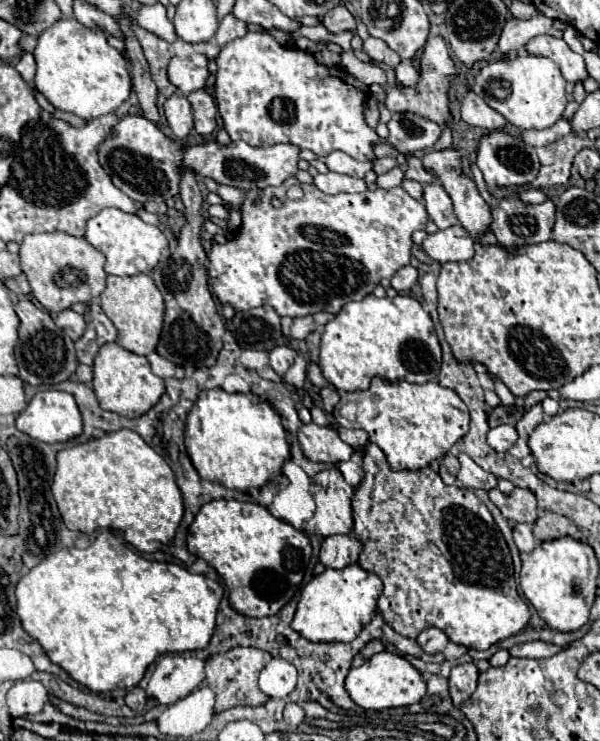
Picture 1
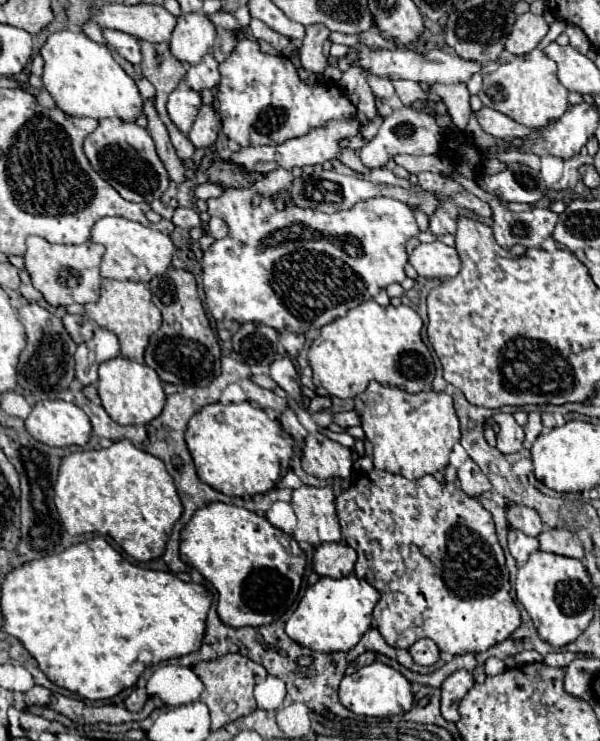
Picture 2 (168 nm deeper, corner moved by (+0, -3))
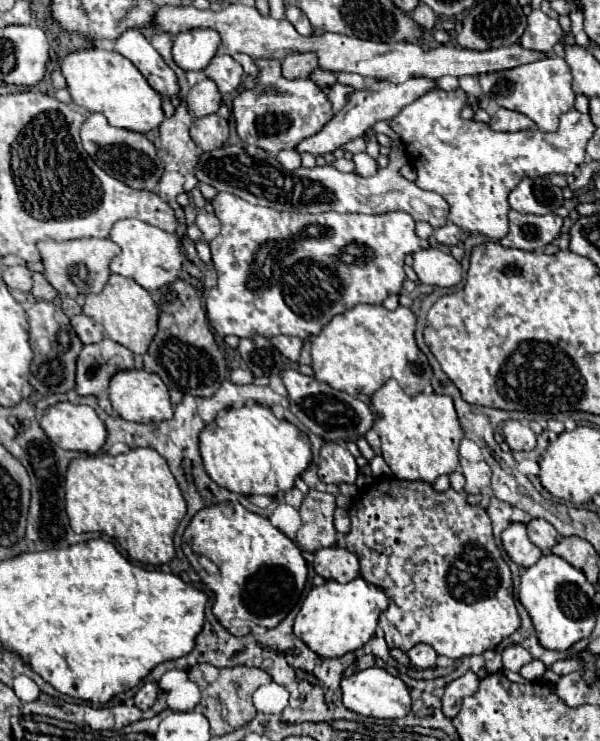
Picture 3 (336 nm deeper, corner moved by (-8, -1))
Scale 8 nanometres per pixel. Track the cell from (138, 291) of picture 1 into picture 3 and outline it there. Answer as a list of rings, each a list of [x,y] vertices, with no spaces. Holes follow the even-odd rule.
[[[112,274],[100,294],[86,294],[86,304],[82,306],[82,312],[86,316],[94,318],[96,322],[104,324],[106,334],[114,342],[132,350],[134,354],[144,354],[156,334],[158,306],[154,304],[152,296],[140,284],[136,284],[132,278],[126,278],[120,274]]]

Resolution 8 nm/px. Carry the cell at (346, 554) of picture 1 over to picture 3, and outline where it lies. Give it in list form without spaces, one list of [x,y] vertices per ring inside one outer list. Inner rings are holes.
[[[322,548],[314,554],[314,570],[324,580],[350,582],[358,578],[358,558],[346,548]]]

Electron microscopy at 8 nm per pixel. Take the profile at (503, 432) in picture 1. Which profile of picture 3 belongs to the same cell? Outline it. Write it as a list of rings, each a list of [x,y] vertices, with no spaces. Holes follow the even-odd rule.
[[[518,420],[504,422],[502,434],[504,434],[504,440],[510,446],[510,450],[530,452],[530,450],[536,448],[536,434],[530,430],[530,426],[526,426]]]

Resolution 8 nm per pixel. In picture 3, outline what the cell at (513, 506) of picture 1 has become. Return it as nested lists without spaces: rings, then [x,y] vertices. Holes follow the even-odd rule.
[[[536,518],[536,520],[532,520],[532,522],[528,524],[528,536],[530,536],[530,540],[532,540],[542,552],[548,552],[548,550],[558,542],[558,532],[556,532],[556,528],[554,528],[550,522],[542,520],[542,518]]]

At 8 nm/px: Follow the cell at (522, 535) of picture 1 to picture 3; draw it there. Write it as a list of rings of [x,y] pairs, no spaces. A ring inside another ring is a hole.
[[[510,524],[504,532],[502,532],[502,546],[506,550],[506,554],[510,556],[512,562],[516,562],[522,568],[530,568],[534,566],[542,552],[540,548],[536,548],[530,540],[528,540],[528,532],[524,524]]]

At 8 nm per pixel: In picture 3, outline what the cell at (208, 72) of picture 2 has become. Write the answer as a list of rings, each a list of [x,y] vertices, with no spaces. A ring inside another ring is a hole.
[[[216,54],[206,68],[206,76],[218,84],[222,94],[228,94],[236,92],[242,86],[244,70],[232,56]]]

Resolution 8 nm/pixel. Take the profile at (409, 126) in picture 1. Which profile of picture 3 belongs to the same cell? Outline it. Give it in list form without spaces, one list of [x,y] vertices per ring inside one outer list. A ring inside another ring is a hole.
[[[366,152],[354,154],[354,156],[352,156],[352,162],[354,162],[354,174],[364,176],[364,178],[376,174],[376,160],[372,160]]]

